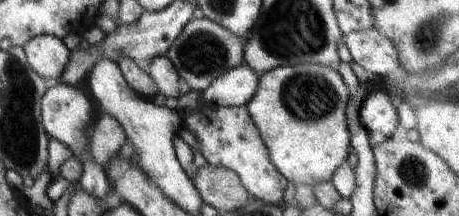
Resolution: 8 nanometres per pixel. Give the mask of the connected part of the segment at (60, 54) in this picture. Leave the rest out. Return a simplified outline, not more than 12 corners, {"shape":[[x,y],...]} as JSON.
{"shape":[[51,35],[23,46],[29,66],[43,80],[59,81],[71,51]]}

